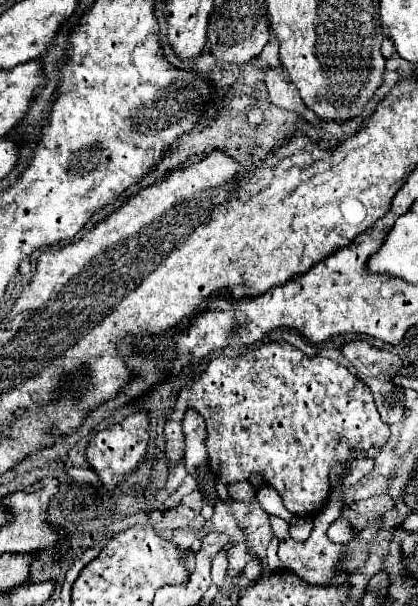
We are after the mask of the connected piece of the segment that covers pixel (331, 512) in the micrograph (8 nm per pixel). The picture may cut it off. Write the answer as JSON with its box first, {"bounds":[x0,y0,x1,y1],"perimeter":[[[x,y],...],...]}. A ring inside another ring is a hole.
{"bounds":[269,488,346,584],"perimeter":[[[336,488],[332,494],[330,494],[330,500],[326,508],[314,518],[314,530],[312,530],[308,542],[304,542],[304,544],[300,544],[300,542],[296,542],[296,540],[290,538],[289,522],[277,516],[270,515],[269,521],[272,526],[272,531],[278,540],[280,540],[277,555],[282,562],[283,568],[300,574],[300,578],[306,580],[308,584],[326,584],[328,580],[332,580],[334,574],[336,574],[336,568],[338,568],[338,564],[340,564],[340,560],[342,560],[342,556],[346,554],[346,548],[344,548],[342,544],[330,542],[326,535],[329,526],[341,515],[342,505],[340,501],[341,494],[339,489]]]}

